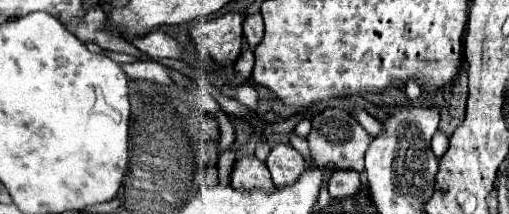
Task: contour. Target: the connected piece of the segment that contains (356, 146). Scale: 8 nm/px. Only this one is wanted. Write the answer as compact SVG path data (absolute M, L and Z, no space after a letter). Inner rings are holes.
M325 109L311 123L313 123L313 129L311 129L307 141L309 141L311 157L319 167L323 167L327 163L335 163L339 167L347 167L347 169L355 169L355 171L363 169L361 167L363 165L363 151L369 147L373 137L369 133L365 133L365 129L359 125L359 121L353 119L351 111ZM355 153L357 153L357 157L355 157Z

